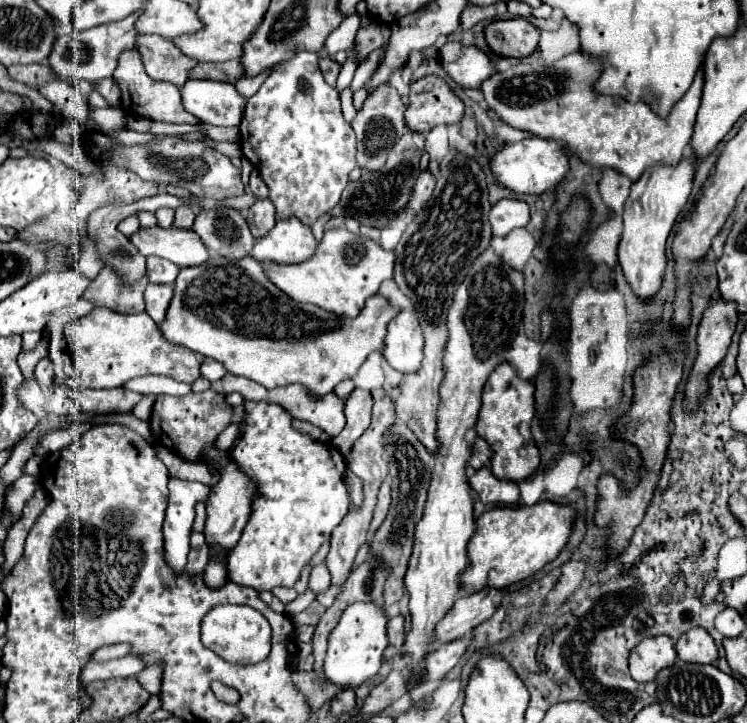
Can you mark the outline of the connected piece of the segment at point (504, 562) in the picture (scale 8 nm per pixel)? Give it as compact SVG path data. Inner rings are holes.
M541 500L533 506L497 506L483 512L475 522L475 534L467 544L471 566L461 576L461 588L479 592L485 586L505 588L539 572L547 562L553 562L573 532L577 510L551 500Z

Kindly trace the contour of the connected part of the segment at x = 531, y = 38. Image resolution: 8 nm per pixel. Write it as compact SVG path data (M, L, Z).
M523 18L495 20L485 26L485 42L497 56L527 58L535 48L541 30Z

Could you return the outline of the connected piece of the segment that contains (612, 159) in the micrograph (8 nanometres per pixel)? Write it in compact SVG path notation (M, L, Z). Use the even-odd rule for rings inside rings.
M575 52L541 70L533 70L529 64L515 64L505 72L495 72L479 90L483 92L489 110L497 112L501 122L539 138L559 140L589 166L611 168L633 182L637 182L649 166L677 166L693 134L703 90L701 70L667 120L661 120L649 106L637 100L593 94L591 84L599 76L599 70L599 60Z

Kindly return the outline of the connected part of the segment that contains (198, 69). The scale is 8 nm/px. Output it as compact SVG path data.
M237 60L229 62L199 62L191 72L189 78L199 80L219 80L219 82L231 82L235 84L243 76L243 68Z

